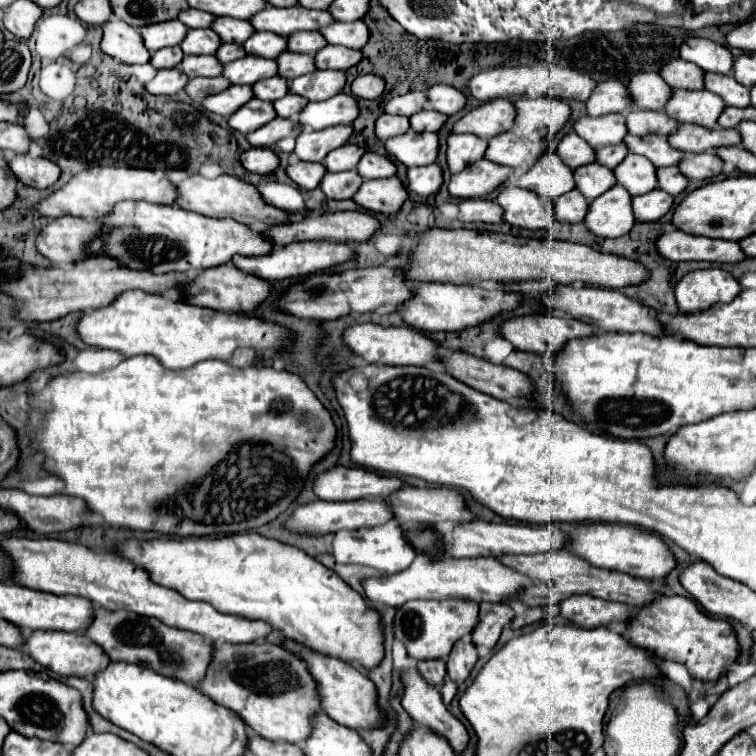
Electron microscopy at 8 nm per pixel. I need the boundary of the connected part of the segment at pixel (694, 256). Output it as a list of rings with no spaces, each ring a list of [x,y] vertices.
[[[682,230],[664,232],[658,242],[658,252],[672,260],[708,260],[708,262],[742,262],[746,254],[742,252],[740,244],[734,240],[716,240],[708,236],[692,236],[684,234]]]

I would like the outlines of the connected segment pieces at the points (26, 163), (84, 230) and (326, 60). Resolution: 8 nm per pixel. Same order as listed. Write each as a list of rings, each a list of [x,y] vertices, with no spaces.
[[[16,154],[10,160],[10,168],[20,182],[36,190],[54,186],[60,178],[60,168],[46,158],[32,158],[30,154]]]
[[[72,216],[56,218],[46,226],[46,230],[40,232],[36,238],[36,248],[56,266],[70,268],[74,262],[88,258],[88,252],[82,250],[84,244],[96,236],[96,224],[100,224],[100,220],[88,222]]]
[[[326,46],[316,54],[316,66],[320,70],[348,70],[362,60],[360,50],[344,48],[344,46]]]

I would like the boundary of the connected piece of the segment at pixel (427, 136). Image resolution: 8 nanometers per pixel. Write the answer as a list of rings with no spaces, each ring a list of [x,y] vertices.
[[[408,130],[402,136],[394,136],[394,138],[386,140],[384,144],[386,144],[386,150],[396,160],[406,164],[408,168],[428,166],[428,164],[436,162],[438,146],[440,146],[438,134],[432,134],[432,132],[418,134],[418,132],[412,132],[412,130]]]

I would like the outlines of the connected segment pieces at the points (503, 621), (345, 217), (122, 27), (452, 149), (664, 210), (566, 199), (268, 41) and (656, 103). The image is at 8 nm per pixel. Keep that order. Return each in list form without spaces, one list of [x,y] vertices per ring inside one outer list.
[[[480,604],[480,624],[472,632],[474,646],[494,648],[502,628],[510,624],[514,618],[514,610],[508,604]]]
[[[334,212],[334,214],[326,214],[320,218],[312,218],[306,216],[302,218],[294,218],[288,224],[278,224],[272,226],[266,232],[266,238],[272,240],[276,246],[282,244],[292,244],[292,242],[302,242],[302,240],[336,240],[336,242],[368,242],[378,230],[382,228],[382,224],[372,218],[366,212]]]
[[[110,18],[104,24],[102,52],[126,64],[146,64],[150,62],[150,52],[144,46],[144,40],[136,28],[124,24],[124,20]]]
[[[450,134],[448,138],[448,166],[450,172],[462,172],[468,164],[484,158],[488,142],[484,138],[476,138],[474,134]]]
[[[654,190],[644,196],[632,198],[632,208],[638,222],[658,222],[670,212],[672,204],[674,198],[662,190]]]
[[[572,190],[564,196],[560,196],[554,202],[554,210],[556,210],[556,218],[564,220],[568,224],[576,224],[576,222],[584,222],[584,216],[588,214],[588,200],[582,196],[580,190]]]
[[[256,32],[252,38],[248,38],[242,46],[246,54],[262,56],[262,58],[276,58],[280,52],[286,52],[286,36],[276,36],[274,32]]]
[[[640,72],[628,82],[630,96],[636,108],[664,110],[664,104],[672,96],[672,88],[656,72]]]

